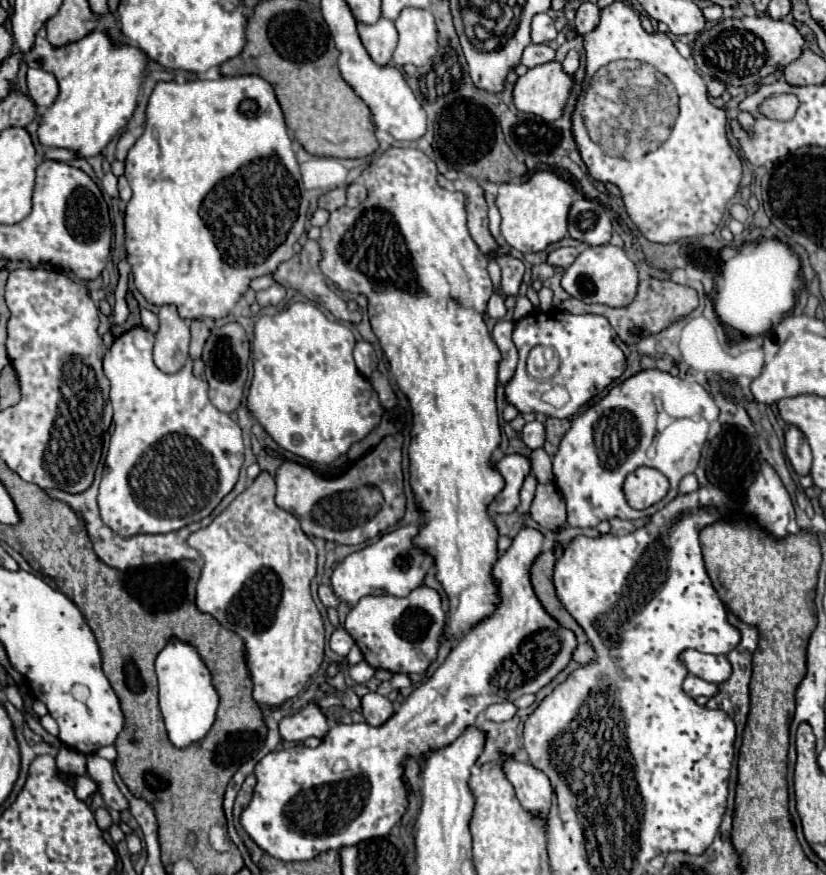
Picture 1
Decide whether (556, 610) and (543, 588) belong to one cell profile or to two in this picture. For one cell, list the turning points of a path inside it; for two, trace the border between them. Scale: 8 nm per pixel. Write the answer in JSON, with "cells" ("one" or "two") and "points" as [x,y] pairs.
{"cells":"one","points":[[549,599]]}

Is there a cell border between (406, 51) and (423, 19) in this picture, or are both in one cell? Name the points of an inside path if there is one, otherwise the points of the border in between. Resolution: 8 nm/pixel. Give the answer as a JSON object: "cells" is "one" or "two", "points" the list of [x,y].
{"cells":"one","points":[[412,33]]}

